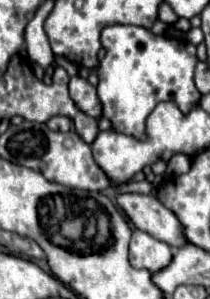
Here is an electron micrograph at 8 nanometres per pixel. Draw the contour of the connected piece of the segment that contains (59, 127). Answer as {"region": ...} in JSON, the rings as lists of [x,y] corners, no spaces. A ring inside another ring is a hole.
{"region":[[[52,117],[46,125],[48,125],[48,129],[52,129],[52,131],[70,131],[72,121],[70,121],[68,117]]]}

